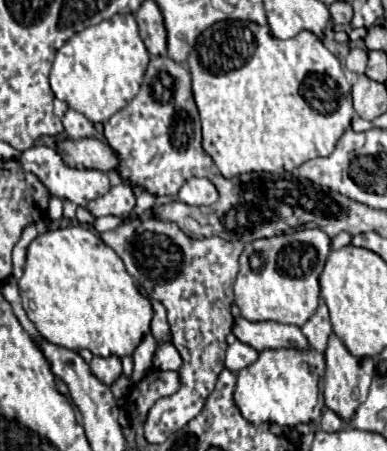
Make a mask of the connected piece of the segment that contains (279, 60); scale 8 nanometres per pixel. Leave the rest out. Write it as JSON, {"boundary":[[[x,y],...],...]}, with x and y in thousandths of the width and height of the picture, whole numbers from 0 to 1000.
{"boundary":[[[568,47],[512,82],[486,126],[486,149],[496,162],[496,206],[522,268],[527,335],[553,353],[584,397],[646,379],[749,384],[801,353],[848,348],[884,295],[904,282],[915,255],[904,184],[879,131],[801,69],[724,91],[693,60],[672,60],[667,51]]]}

